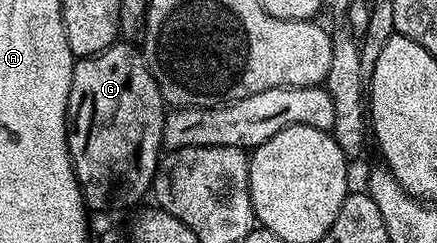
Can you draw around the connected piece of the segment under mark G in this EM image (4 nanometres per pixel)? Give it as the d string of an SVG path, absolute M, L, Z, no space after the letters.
M117 42L104 52L75 61L68 99L68 153L80 183L84 203L93 213L128 208L149 195L156 166L162 159L166 103L148 61L128 42Z

